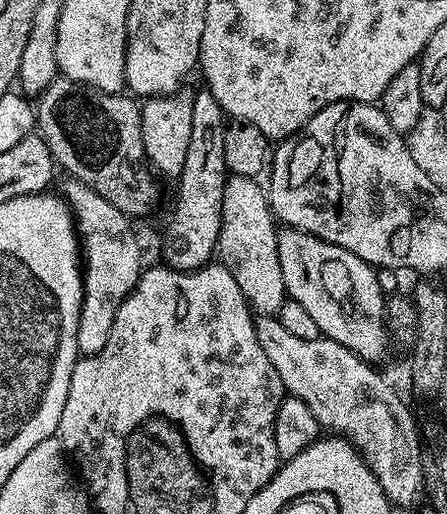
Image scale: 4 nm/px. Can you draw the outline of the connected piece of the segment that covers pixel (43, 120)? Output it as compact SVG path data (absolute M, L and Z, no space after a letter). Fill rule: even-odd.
M60 75L37 98L36 129L48 143L55 162L61 168L63 165L73 180L92 187L96 195L104 195L104 199L108 199L112 207L131 219L142 217L149 211L150 204L158 193L158 185L154 182L155 174L148 168L142 138L142 111L133 96L105 93Z

